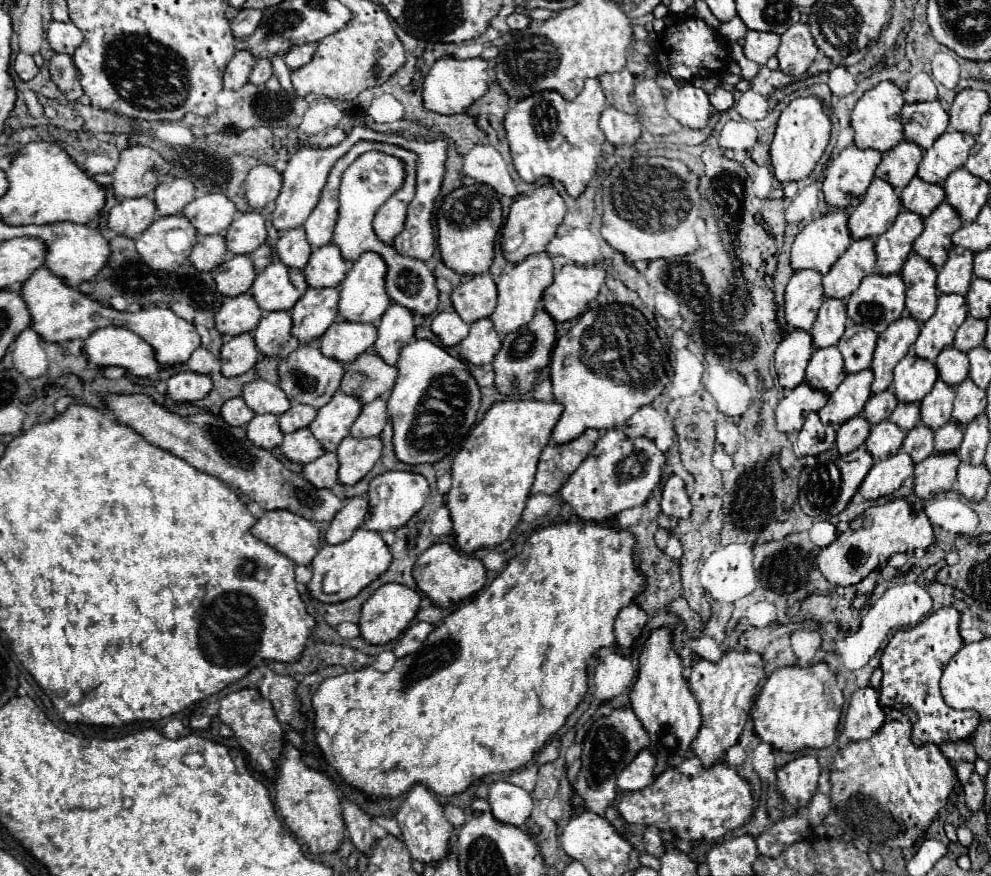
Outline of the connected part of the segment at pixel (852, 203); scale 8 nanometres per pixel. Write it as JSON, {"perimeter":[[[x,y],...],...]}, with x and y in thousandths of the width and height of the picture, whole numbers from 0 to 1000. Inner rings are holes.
{"perimeter":[[[854,168],[831,195],[829,220],[836,234],[860,241],[872,225],[882,195],[890,182],[888,172]]]}

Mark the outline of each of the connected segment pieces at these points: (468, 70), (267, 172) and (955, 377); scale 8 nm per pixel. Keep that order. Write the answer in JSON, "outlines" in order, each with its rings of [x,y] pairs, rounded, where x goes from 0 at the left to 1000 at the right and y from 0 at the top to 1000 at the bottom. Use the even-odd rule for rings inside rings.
{"outlines":[[[[446,65],[436,74],[434,83],[428,88],[426,95],[428,122],[434,124],[436,129],[446,129],[446,131],[466,129],[492,104],[494,88],[496,88],[496,79],[492,76],[492,70],[484,65],[470,70],[462,70],[458,65]]],[[[272,188],[252,193],[248,202],[248,229],[254,239],[264,239],[274,232],[285,216],[285,200]]],[[[955,396],[942,417],[947,421],[947,433],[955,435],[959,442],[969,439],[977,430],[977,408],[963,396]]]]}

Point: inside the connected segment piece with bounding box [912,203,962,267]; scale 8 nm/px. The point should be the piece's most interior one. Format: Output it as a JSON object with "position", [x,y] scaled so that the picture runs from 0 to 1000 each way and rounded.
{"position":[942,277]}

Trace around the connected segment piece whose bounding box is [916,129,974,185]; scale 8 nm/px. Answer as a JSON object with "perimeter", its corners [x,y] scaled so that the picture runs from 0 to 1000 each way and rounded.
{"perimeter":[[[957,147],[953,154],[945,159],[945,163],[938,170],[932,172],[924,200],[934,209],[949,211],[961,195],[969,193],[975,186],[981,168],[983,168],[981,154]]]}

